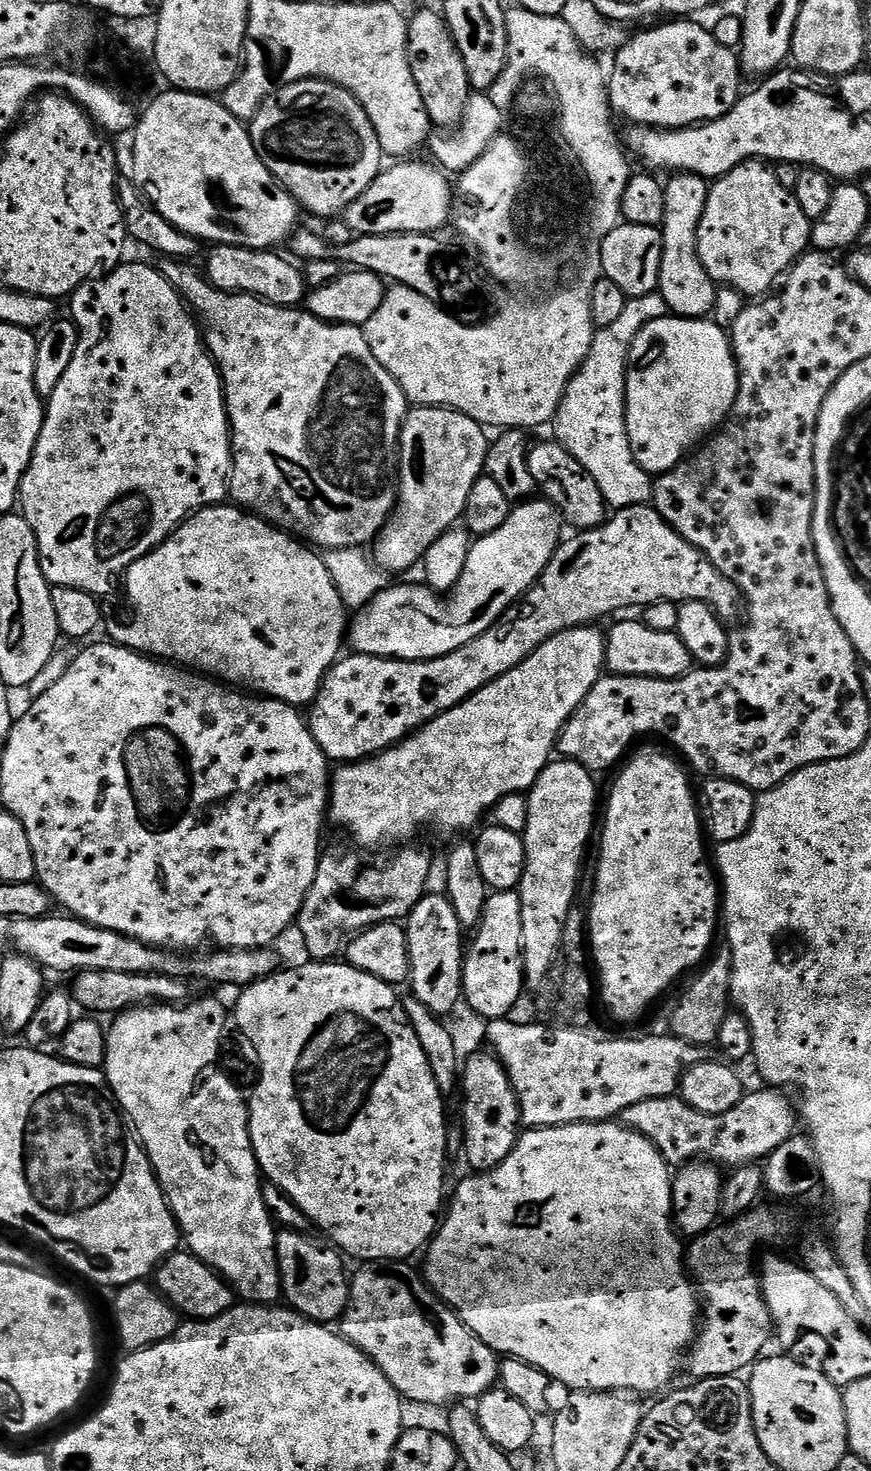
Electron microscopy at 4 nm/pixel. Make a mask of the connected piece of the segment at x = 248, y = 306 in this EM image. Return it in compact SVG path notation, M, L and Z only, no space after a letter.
M168 258L163 261L162 271L194 313L204 337L204 346L216 361L216 369L220 371L224 383L228 427L232 430L232 476L228 480L231 499L251 515L267 520L272 527L287 532L317 549L359 548L371 545L392 517L392 513L396 511L400 430L404 427L404 417L410 411L408 397L404 395L396 379L384 369L382 362L374 358L364 337L363 327L354 324L328 324L325 320L319 320L317 316L312 316L299 307L281 308L278 304L267 304L256 296L245 296L239 292L223 292L213 286L203 271L195 272L192 266L188 262L177 262Z

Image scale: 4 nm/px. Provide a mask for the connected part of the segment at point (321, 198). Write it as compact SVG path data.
M309 78L293 84L280 84L264 99L251 117L252 141L264 165L274 178L296 199L297 205L316 216L336 218L356 201L382 171L380 139L366 118L366 110L344 88L328 80Z

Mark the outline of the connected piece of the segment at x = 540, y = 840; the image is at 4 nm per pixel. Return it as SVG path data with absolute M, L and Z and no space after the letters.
M556 758L541 770L536 785L527 793L530 818L522 833L526 866L518 891L522 902L524 978L532 990L543 986L565 943L564 927L576 900L584 847L592 836L592 823L598 820L596 784L592 780L593 773L578 762Z

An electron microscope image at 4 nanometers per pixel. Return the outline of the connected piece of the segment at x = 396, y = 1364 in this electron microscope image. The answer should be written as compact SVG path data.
M387 1260L361 1263L350 1280L348 1305L339 1321L339 1331L376 1363L405 1401L443 1406L476 1402L497 1387L501 1365L498 1354L462 1323L455 1310L449 1308L428 1287L423 1275L410 1265Z

